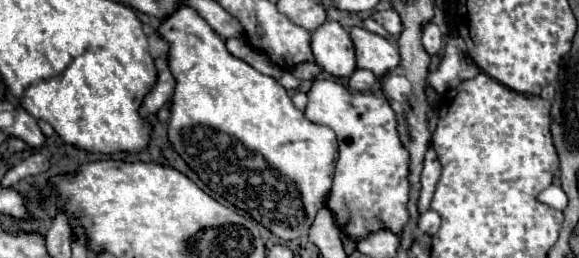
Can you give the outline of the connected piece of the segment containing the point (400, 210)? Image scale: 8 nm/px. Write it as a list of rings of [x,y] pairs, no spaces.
[[[322,79],[314,81],[308,91],[306,117],[332,127],[338,137],[338,161],[328,197],[328,209],[334,213],[336,223],[356,241],[380,229],[400,235],[400,229],[408,223],[408,151],[400,143],[396,115],[388,99],[356,93]]]

